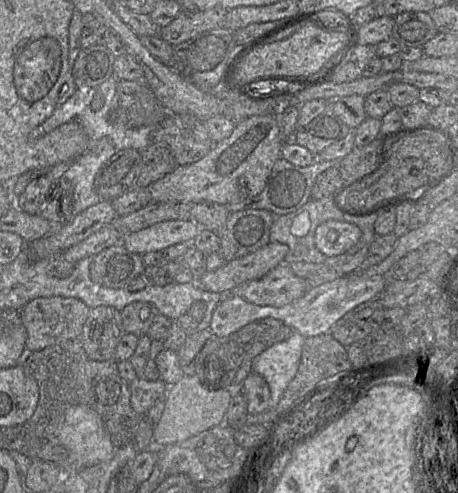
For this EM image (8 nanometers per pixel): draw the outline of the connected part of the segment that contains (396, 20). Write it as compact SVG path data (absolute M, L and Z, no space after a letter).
M428 12L401 13L393 18L392 37L402 46L423 48L438 30Z

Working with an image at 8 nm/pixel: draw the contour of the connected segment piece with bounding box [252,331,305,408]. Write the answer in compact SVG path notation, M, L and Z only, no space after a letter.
M296 331L280 343L274 344L252 362L252 372L260 375L270 389L268 408L275 408L286 388L295 377L305 338Z

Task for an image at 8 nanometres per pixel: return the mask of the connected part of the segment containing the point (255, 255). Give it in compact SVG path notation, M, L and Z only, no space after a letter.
M269 243L244 257L225 262L212 272L201 272L196 282L203 290L229 294L237 286L259 279L284 262L289 248L281 243Z

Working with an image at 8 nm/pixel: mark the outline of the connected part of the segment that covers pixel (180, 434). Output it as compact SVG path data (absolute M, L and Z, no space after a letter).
M184 375L180 381L168 387L164 411L153 429L154 446L165 447L176 444L224 424L232 395L231 389L209 389L196 375Z

